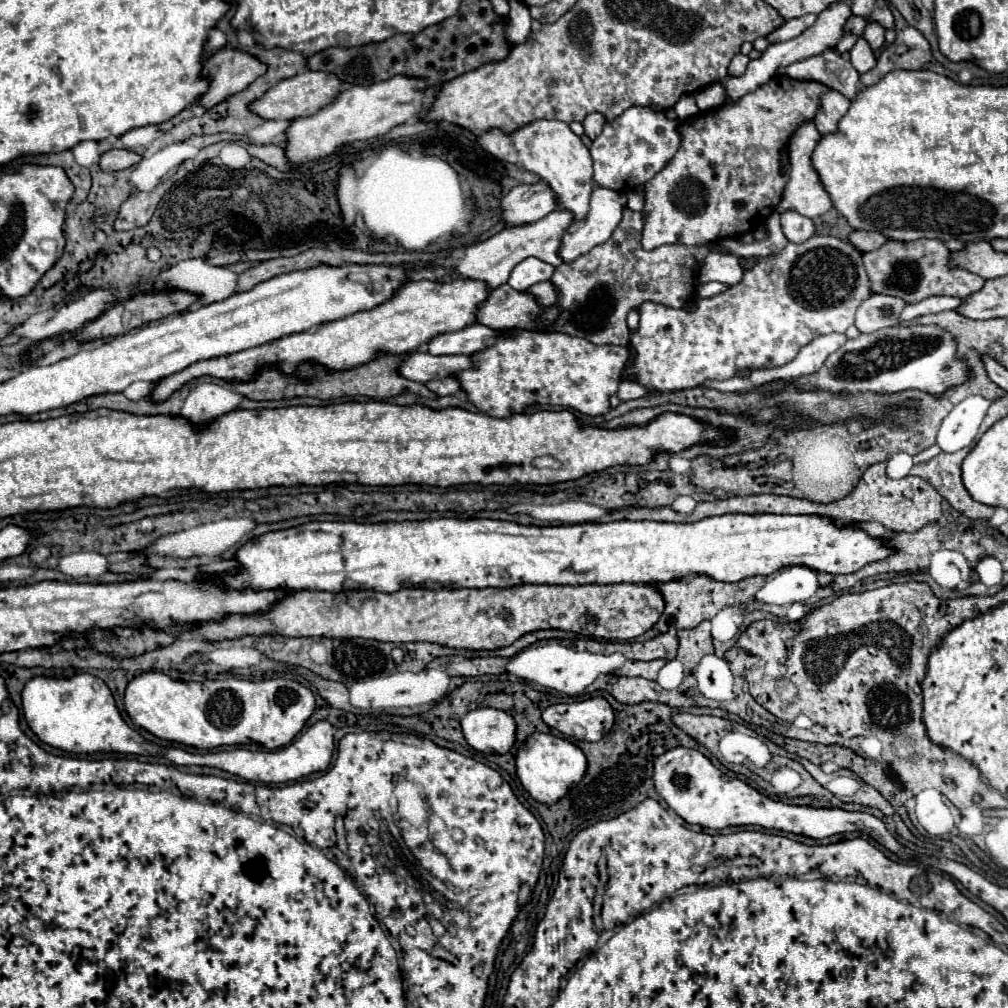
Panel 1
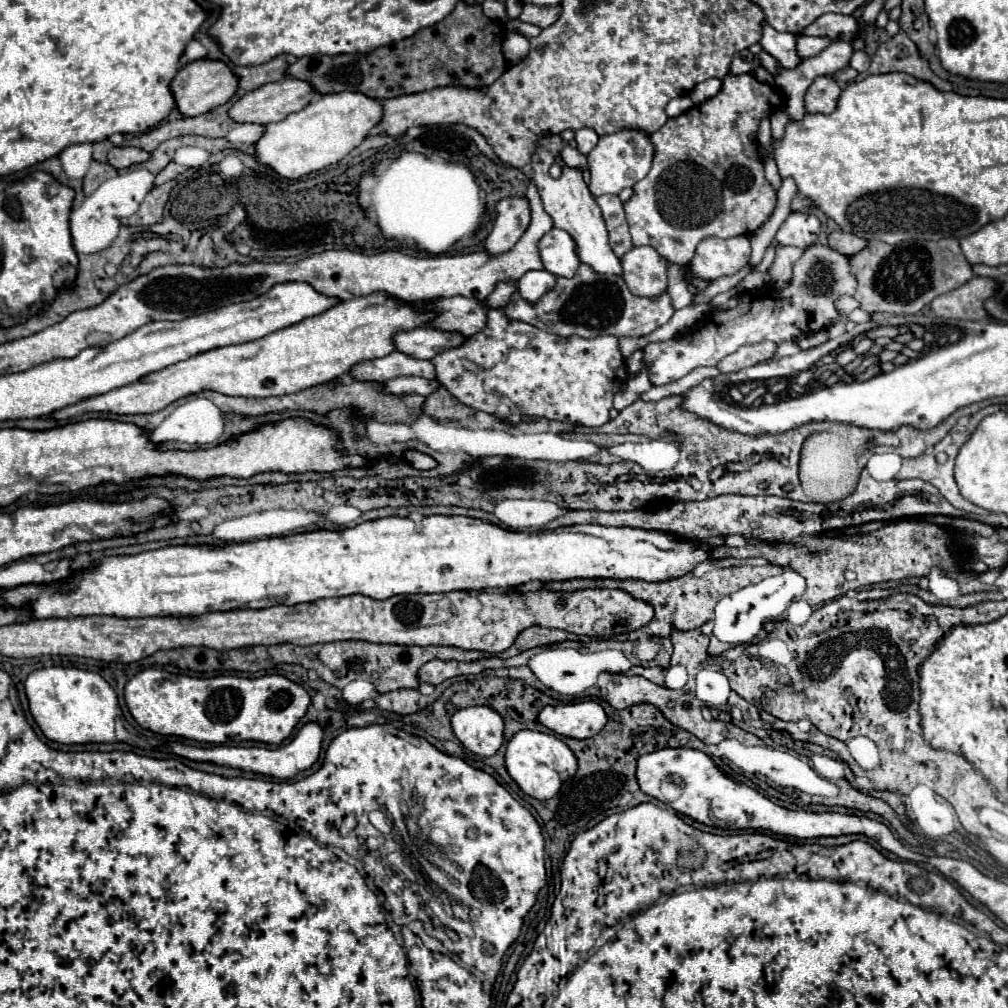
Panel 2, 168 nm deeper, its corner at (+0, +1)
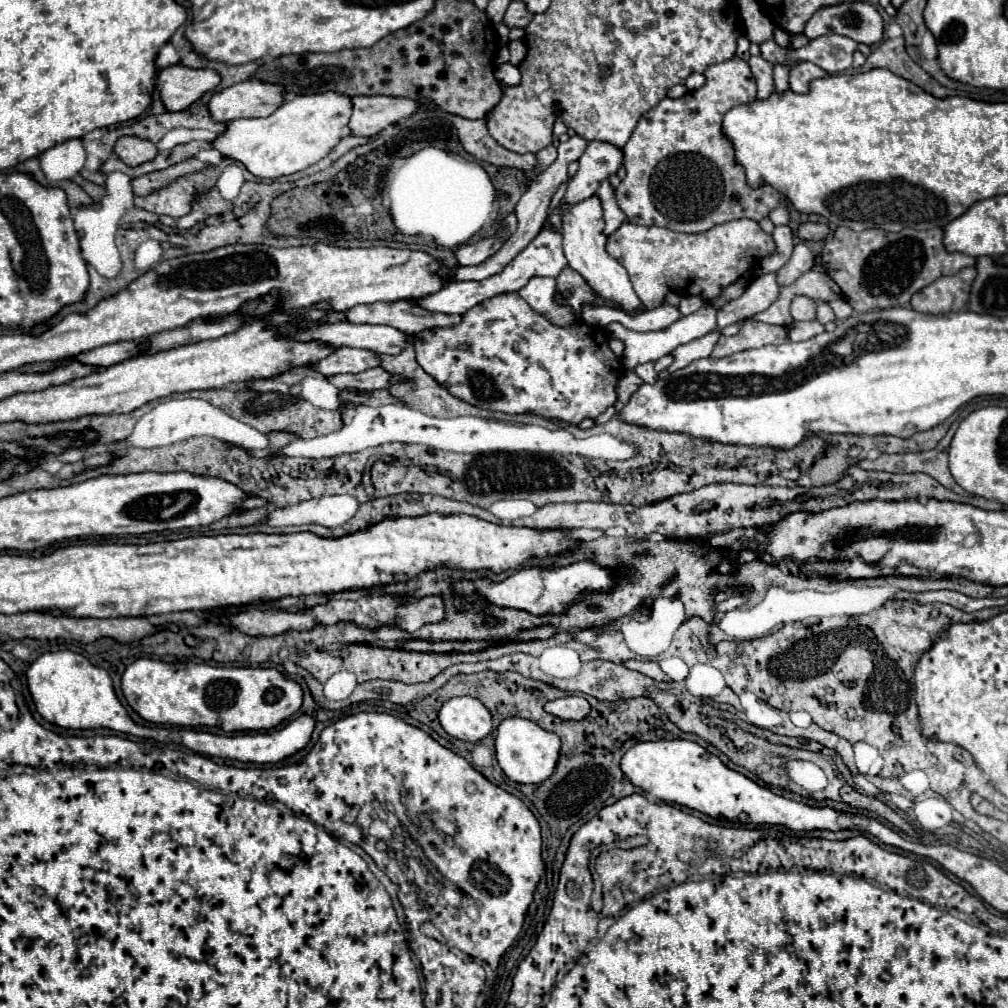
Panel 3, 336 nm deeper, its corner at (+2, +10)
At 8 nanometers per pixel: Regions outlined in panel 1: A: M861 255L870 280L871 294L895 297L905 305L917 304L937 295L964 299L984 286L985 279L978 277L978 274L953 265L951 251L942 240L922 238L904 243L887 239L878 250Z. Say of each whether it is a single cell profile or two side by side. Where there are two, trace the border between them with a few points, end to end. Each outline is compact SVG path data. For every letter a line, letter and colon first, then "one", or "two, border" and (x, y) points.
A: one

